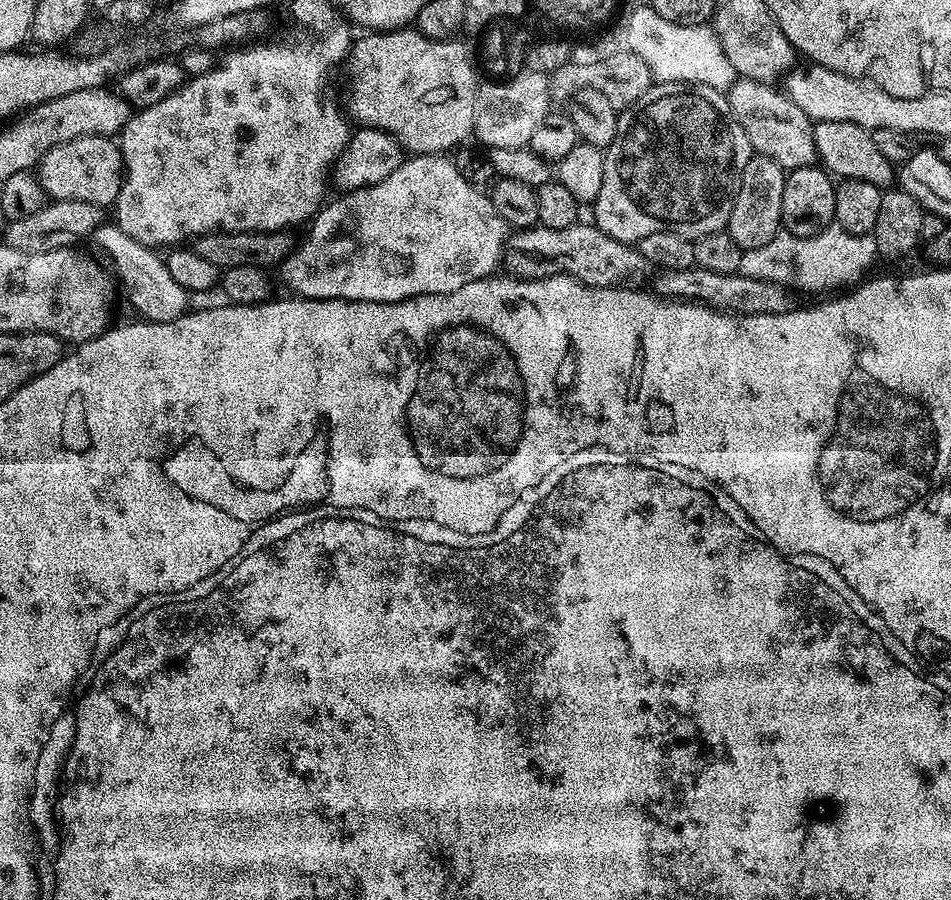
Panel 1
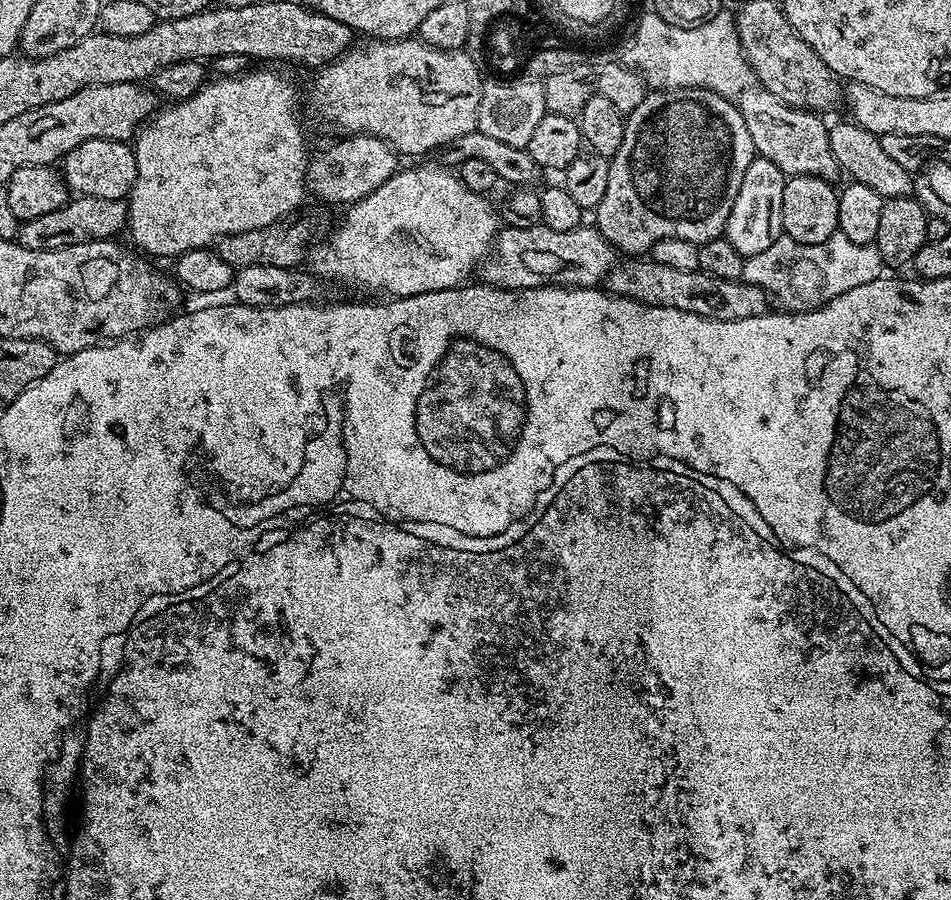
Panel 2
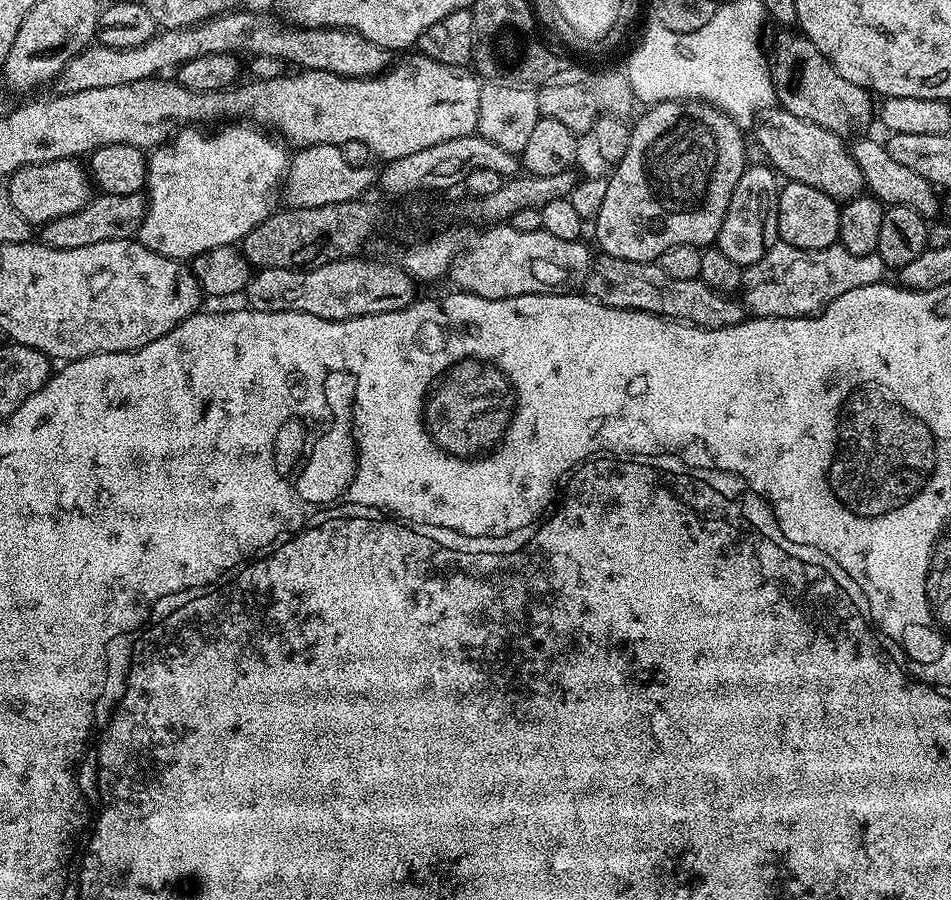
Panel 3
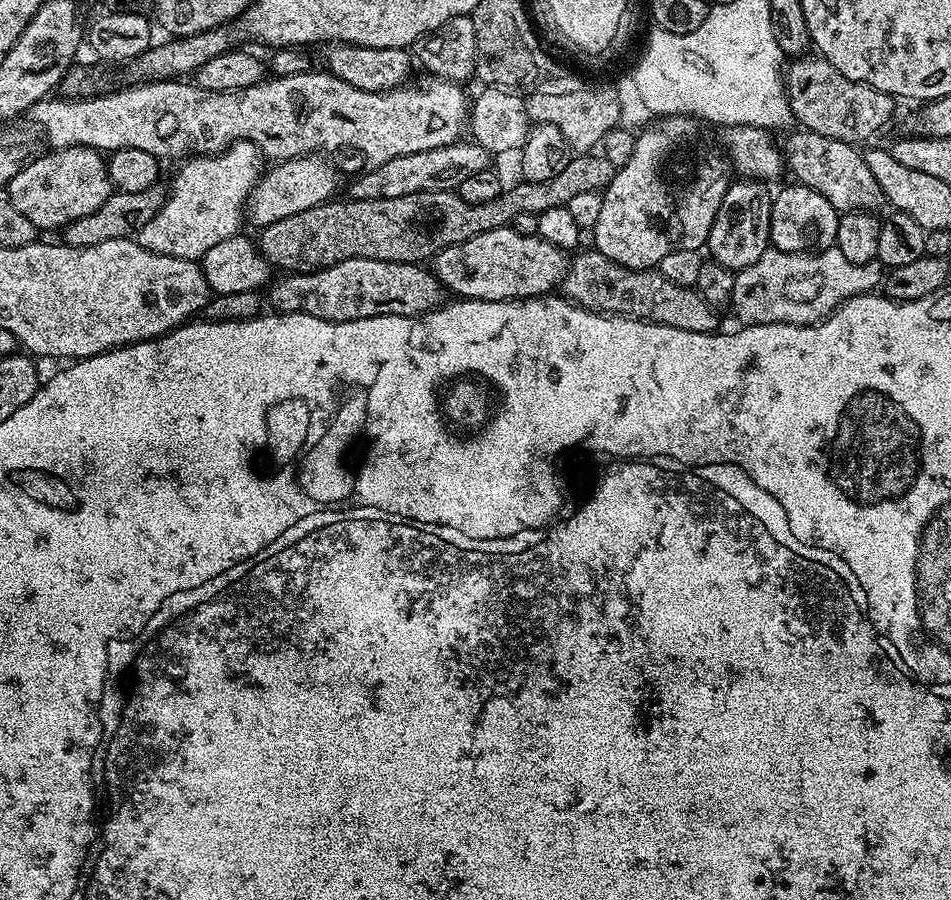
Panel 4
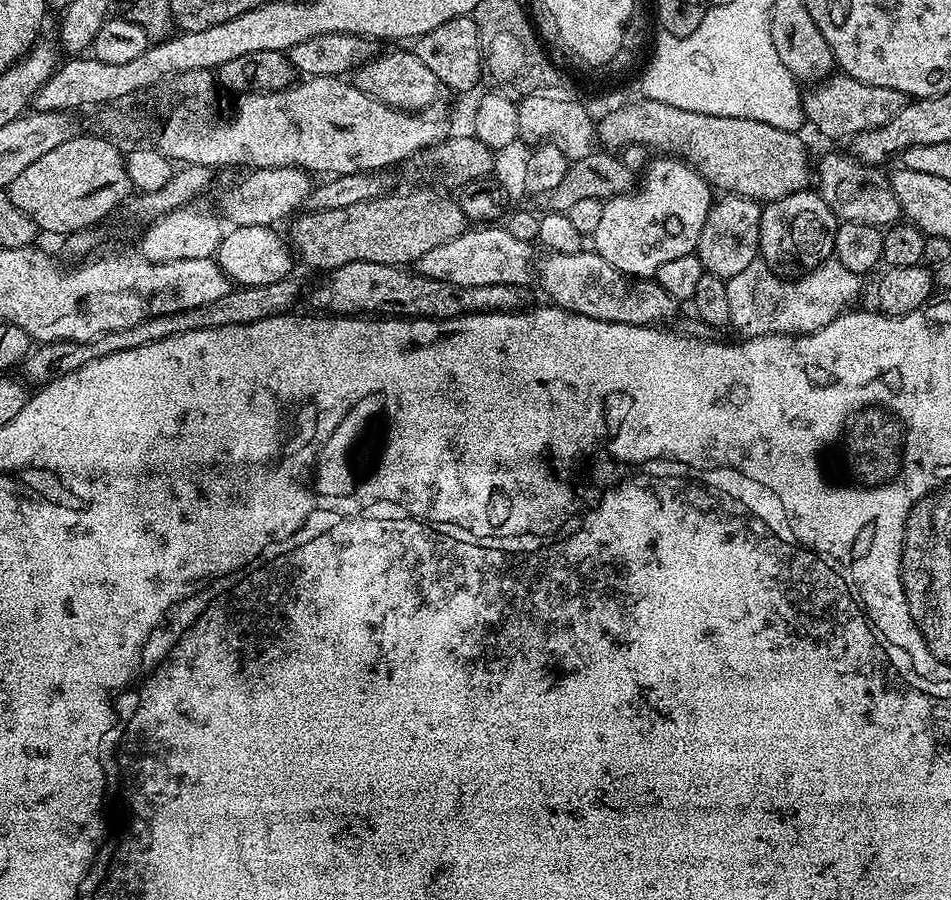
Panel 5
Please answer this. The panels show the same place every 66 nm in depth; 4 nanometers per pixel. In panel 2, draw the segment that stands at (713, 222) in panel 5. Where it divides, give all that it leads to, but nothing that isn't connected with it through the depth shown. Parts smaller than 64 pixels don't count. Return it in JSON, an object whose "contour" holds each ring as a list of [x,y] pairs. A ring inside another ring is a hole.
{"contour":[[[757,155],[746,166],[746,174],[742,178],[742,186],[738,186],[738,198],[734,198],[734,206],[730,206],[730,218],[724,227],[723,239],[730,242],[730,246],[745,258],[758,254],[762,250],[768,249],[775,242],[778,229],[780,228],[780,215],[782,214],[782,190],[786,177],[774,162],[770,162],[766,157]]]}

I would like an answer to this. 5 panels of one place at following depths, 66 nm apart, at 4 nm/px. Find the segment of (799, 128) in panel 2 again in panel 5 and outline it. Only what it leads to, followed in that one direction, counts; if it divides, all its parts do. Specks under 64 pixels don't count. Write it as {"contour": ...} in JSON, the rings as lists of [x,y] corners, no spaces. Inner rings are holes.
{"contour":[[[828,152],[820,161],[815,161],[814,184],[837,221],[862,222],[883,230],[897,223],[902,213],[889,177],[880,172],[883,171],[879,167],[864,164],[851,154],[839,156],[836,152]]]}

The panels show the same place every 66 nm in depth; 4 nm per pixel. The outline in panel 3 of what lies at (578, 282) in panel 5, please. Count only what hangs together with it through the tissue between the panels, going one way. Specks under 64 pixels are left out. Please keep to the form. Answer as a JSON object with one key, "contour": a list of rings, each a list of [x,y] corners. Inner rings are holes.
{"contour":[[[597,255],[582,288],[590,299],[602,306],[649,312],[668,320],[683,320],[699,328],[729,328],[746,319],[746,309],[739,299],[706,286],[706,282],[698,278],[670,278],[656,262],[626,262],[626,258]]]}

